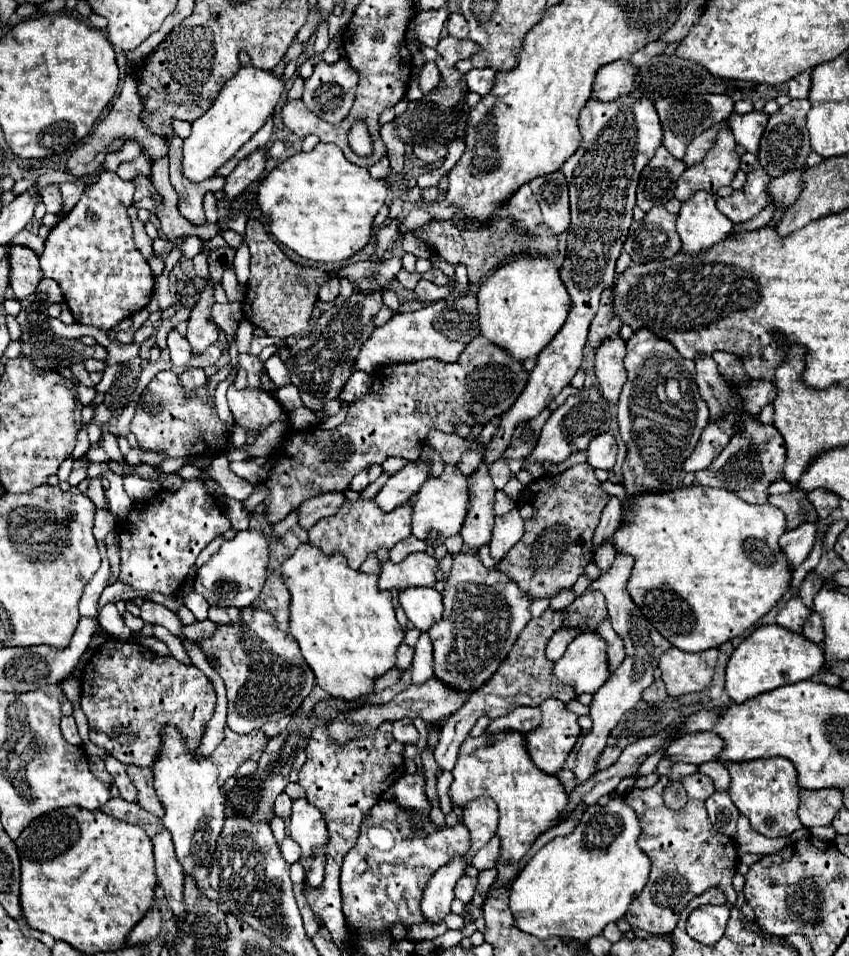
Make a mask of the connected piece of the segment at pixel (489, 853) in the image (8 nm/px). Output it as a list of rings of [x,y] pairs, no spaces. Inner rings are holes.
[[[493,837],[483,849],[477,851],[477,855],[473,857],[473,867],[477,867],[479,871],[493,869],[495,861],[497,861],[497,855],[499,855],[499,839]]]

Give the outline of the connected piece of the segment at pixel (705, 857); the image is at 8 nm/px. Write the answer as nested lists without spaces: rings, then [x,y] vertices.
[[[699,771],[683,777],[683,785],[689,795],[689,801],[679,811],[673,811],[663,803],[661,795],[665,785],[667,785],[667,777],[661,777],[659,783],[649,789],[635,787],[629,793],[625,793],[625,801],[635,809],[641,823],[639,847],[651,859],[649,881],[645,889],[639,893],[639,897],[631,903],[625,919],[633,929],[639,927],[647,933],[659,933],[659,935],[669,935],[675,929],[679,915],[687,907],[687,903],[695,895],[701,895],[711,885],[719,885],[725,891],[727,903],[733,905],[737,899],[737,891],[733,889],[731,881],[733,875],[737,873],[737,863],[739,863],[733,839],[725,837],[723,833],[717,833],[709,823],[705,811],[705,799],[715,793],[715,785],[711,777]]]

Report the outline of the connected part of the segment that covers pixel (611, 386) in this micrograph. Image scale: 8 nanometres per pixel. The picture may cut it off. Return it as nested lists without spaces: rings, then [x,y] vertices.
[[[619,335],[603,341],[603,345],[595,353],[595,377],[599,383],[599,391],[613,405],[619,401],[621,387],[627,381],[623,359],[625,343],[623,339],[619,339]]]

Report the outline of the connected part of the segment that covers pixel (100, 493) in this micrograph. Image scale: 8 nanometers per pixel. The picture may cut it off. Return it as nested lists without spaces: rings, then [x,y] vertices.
[[[95,477],[95,479],[89,479],[89,489],[87,489],[87,495],[95,501],[95,505],[103,511],[109,511],[107,507],[107,499],[105,499],[105,491],[103,491],[103,485],[101,485],[101,479]]]

